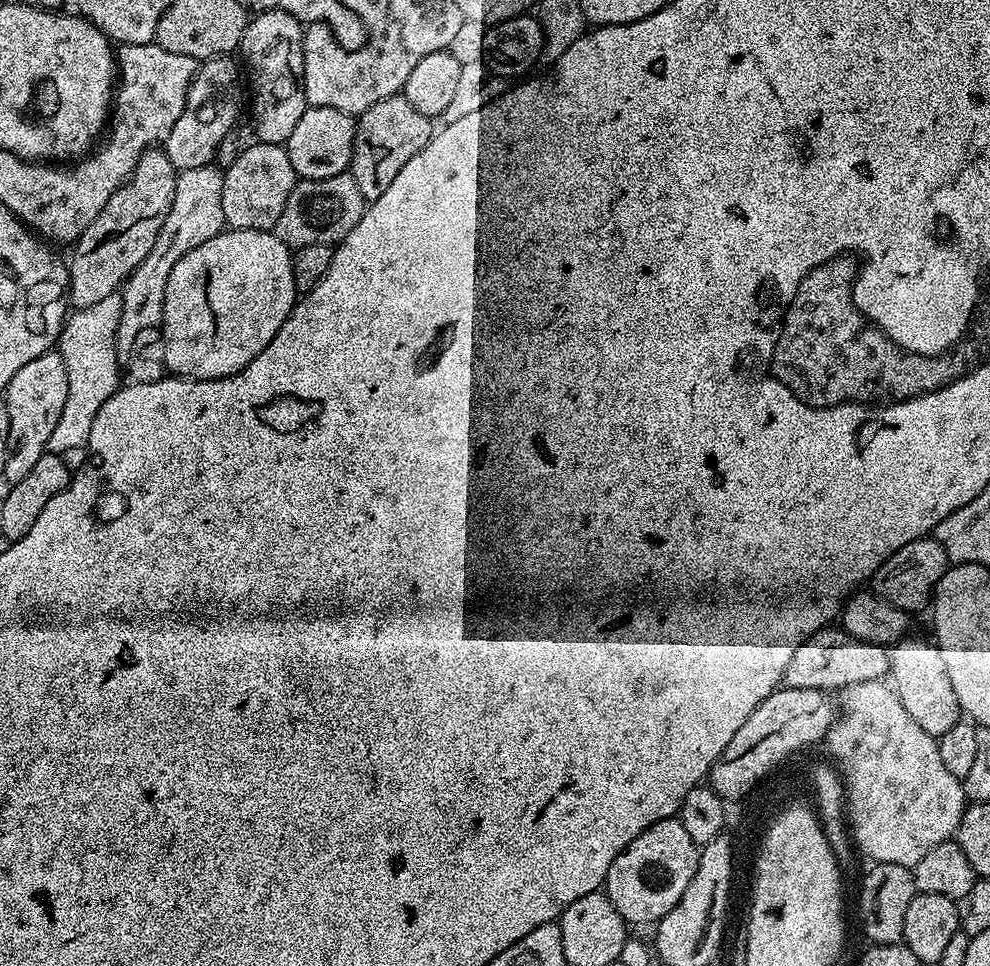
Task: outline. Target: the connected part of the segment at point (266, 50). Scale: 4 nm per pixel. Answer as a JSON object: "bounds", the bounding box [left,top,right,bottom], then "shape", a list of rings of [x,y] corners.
{"bounds":[238,9,308,145],"shape":[[[265,9],[261,13],[249,19],[238,49],[246,64],[247,81],[250,80],[250,123],[259,143],[285,145],[308,107],[301,82],[304,74],[304,28],[286,11]]]}

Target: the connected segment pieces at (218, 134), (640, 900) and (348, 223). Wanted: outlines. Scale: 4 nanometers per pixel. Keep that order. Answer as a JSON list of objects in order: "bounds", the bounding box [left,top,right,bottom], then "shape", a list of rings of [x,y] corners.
[{"bounds":[162,56,246,173],"shape":[[[215,56],[197,67],[196,76],[188,88],[186,106],[162,145],[166,158],[170,158],[177,173],[215,161],[218,142],[222,142],[241,119],[240,103],[243,100],[245,103],[246,92],[243,87],[240,89],[240,78],[242,82],[241,69],[236,69],[235,62],[228,56]]]},{"bounds":[606,818,700,926],"shape":[[[678,818],[654,822],[630,846],[626,846],[614,858],[608,871],[606,881],[606,895],[618,910],[624,923],[629,926],[635,924],[655,925],[686,894],[686,886],[690,886],[690,878],[694,878],[694,870],[698,870],[700,848],[686,834],[686,826]]]},{"bounds":[274,171,365,250],"shape":[[[351,171],[321,180],[297,179],[294,190],[290,190],[290,198],[286,198],[282,218],[278,218],[274,231],[290,250],[319,244],[335,246],[346,238],[346,234],[350,234],[350,230],[354,230],[354,226],[358,226],[365,207],[364,195],[362,190],[358,190],[358,182],[354,182]]]}]

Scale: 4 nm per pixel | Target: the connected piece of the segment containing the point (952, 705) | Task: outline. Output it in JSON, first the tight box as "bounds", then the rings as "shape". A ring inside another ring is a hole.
{"bounds":[890,638,962,737],"shape":[[[905,638],[897,640],[890,648],[890,683],[895,688],[906,714],[926,730],[926,734],[940,737],[950,730],[962,718],[958,694],[946,675],[946,665],[942,663],[942,654],[935,643]]]}

